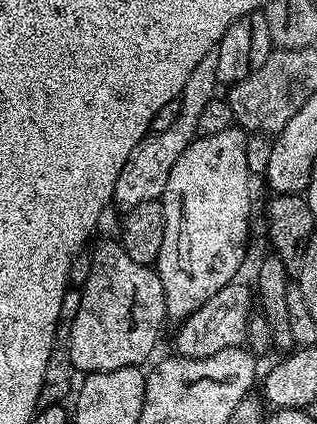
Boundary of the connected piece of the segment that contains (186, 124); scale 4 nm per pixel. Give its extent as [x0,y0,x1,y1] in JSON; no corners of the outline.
[114,51,220,207]

